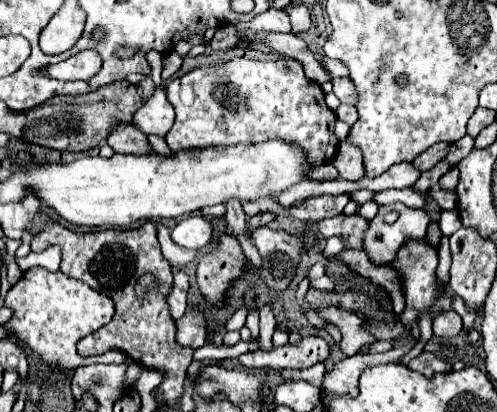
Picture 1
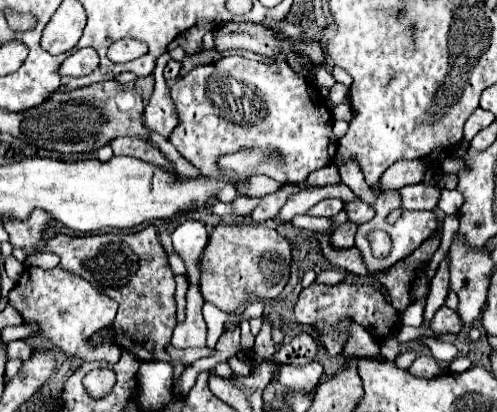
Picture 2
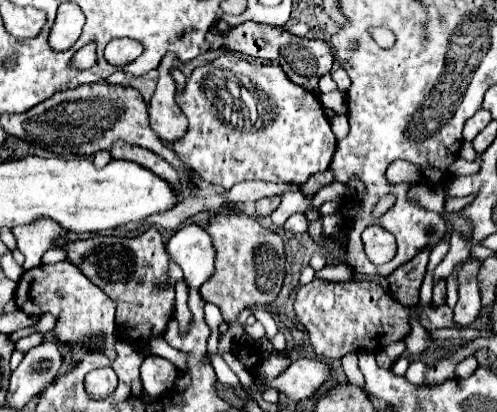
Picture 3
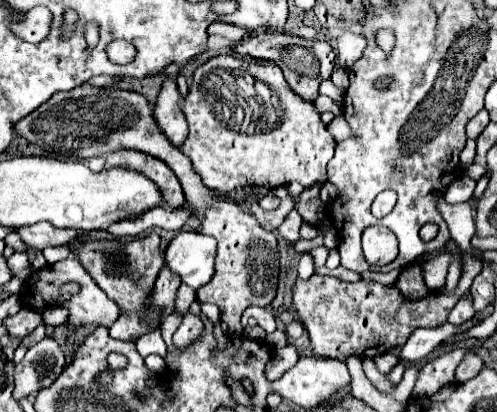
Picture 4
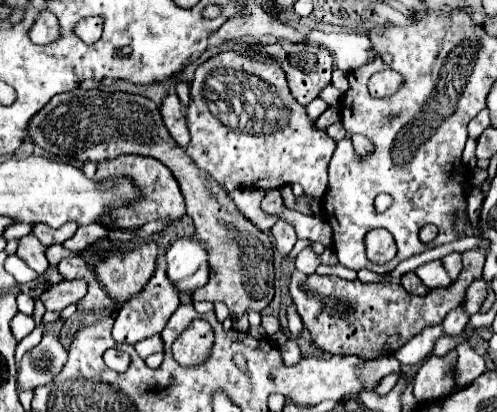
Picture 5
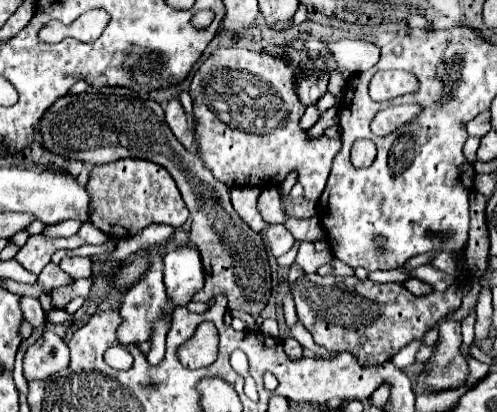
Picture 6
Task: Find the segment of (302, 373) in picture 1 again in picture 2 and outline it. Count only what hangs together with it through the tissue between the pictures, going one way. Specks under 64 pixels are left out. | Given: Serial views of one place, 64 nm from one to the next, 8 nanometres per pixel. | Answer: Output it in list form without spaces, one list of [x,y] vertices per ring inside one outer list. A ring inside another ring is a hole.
[[[320,362],[308,366],[282,366],[280,384],[294,390],[314,390],[322,378]]]

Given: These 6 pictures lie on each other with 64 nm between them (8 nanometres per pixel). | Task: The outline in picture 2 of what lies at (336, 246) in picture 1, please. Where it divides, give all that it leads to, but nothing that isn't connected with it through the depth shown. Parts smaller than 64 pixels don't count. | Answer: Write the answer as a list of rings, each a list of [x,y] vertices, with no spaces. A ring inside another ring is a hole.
[[[345,222],[339,226],[332,234],[332,244],[339,249],[346,249],[354,246],[354,237],[357,230],[357,224]]]

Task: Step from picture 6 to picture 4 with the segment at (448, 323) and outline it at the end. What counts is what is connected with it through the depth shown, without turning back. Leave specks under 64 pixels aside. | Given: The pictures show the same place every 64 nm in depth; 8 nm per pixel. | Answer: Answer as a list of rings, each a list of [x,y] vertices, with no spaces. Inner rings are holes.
[[[464,294],[458,304],[452,308],[450,316],[448,316],[448,322],[450,324],[464,324],[468,320],[472,320],[476,316],[476,310],[472,306],[472,296],[470,294]]]

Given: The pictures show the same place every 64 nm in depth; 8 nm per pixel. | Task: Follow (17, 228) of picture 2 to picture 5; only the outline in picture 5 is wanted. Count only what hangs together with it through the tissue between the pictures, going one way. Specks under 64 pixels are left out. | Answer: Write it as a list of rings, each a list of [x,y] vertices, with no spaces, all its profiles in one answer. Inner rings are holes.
[[[34,224],[32,234],[34,234],[44,246],[50,246],[50,244],[64,244],[68,238],[74,236],[76,228],[78,228],[76,224],[64,224],[62,228],[54,230],[54,228],[50,228],[48,224]]]

